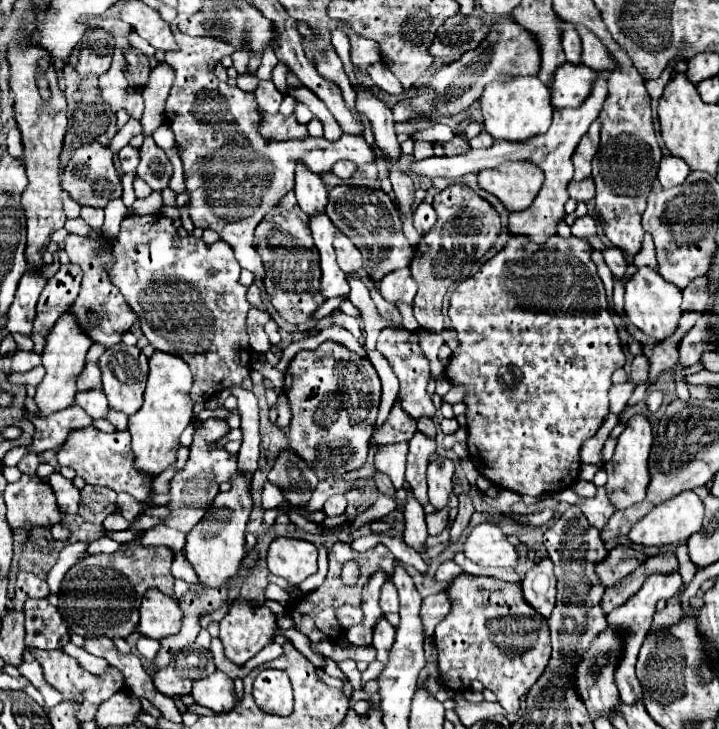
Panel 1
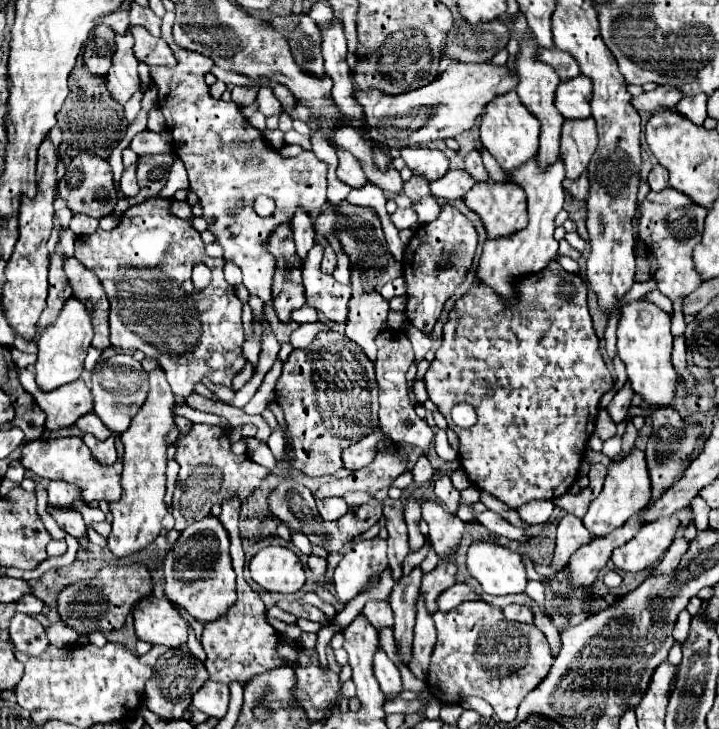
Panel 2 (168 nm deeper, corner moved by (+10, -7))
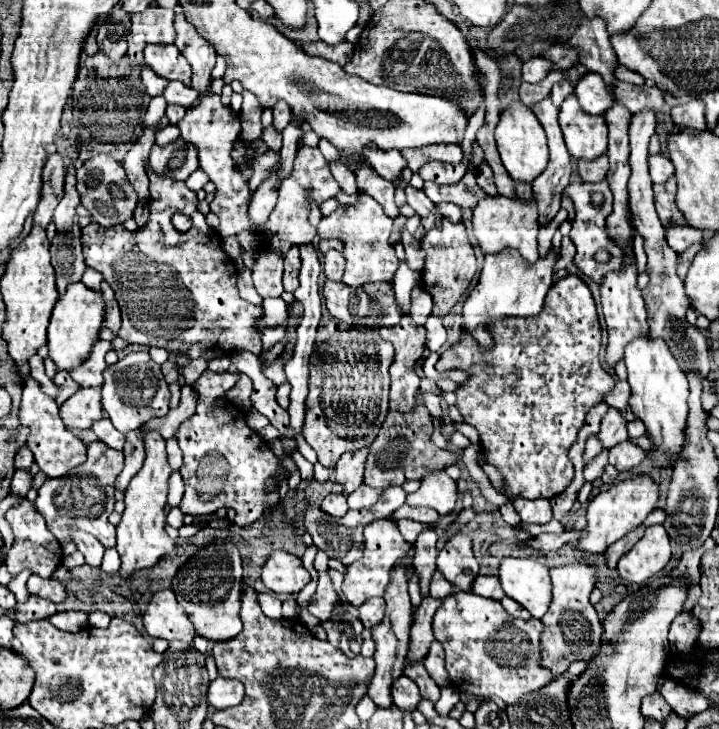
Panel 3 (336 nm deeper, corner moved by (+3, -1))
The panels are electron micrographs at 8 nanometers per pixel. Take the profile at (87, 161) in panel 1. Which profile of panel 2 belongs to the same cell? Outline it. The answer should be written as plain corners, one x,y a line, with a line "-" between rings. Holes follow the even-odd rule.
81,152
77,154
71,164
67,164
67,172
59,182
59,196
67,200
67,206
73,214
87,214
101,220
103,216
109,216
115,210
115,204
119,200
119,192
115,190
113,172
107,160
103,160
97,154

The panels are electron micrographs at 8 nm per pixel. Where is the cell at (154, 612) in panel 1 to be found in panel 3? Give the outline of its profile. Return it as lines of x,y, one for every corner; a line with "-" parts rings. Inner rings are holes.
160,590
152,596
142,622
152,638
164,638
168,642
192,642
192,638
196,636
192,622
188,622
188,616
184,614
184,610
180,610
180,604
176,602
172,590

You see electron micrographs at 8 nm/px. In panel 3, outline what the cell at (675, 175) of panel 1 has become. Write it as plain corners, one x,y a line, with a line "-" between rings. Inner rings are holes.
662,154
650,156
648,164
650,164
650,178
652,178
652,182
666,182
666,180
670,180
674,176
672,162
666,156
662,156

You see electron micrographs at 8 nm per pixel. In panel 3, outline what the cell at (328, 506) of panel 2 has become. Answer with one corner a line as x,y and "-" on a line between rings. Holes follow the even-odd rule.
342,492
338,494
328,494
324,498
324,502
320,504
320,508
332,516
344,516
348,512
348,504
346,504
346,496

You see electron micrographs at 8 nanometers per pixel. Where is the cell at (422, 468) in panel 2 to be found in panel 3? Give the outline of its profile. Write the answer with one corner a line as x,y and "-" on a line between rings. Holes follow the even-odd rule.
436,470
420,480
420,488
414,494
408,494
406,504
428,506
440,514
448,514
454,508
456,498
456,482
444,470

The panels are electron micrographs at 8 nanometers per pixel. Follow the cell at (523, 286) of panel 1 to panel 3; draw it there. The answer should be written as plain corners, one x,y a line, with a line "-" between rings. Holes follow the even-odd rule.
568,274
552,284
538,316
498,318
488,324
488,332
494,344
490,350
482,350
476,338
472,338
468,330
462,330
460,340
440,356
436,370
440,374
450,370
462,370
468,374
468,378
454,390
456,408
464,416
464,422
478,430
486,462
496,466
496,470
504,476
502,494
510,500
552,498
574,478
574,466
568,458
568,450
576,442
588,410
600,404
616,384
616,380
600,364
602,332
594,298
582,278

